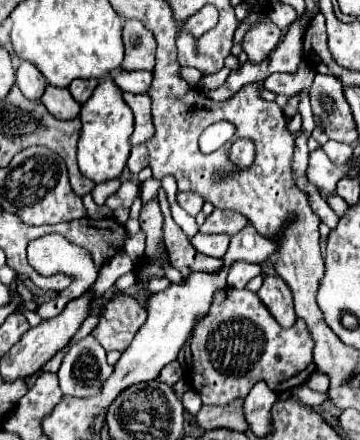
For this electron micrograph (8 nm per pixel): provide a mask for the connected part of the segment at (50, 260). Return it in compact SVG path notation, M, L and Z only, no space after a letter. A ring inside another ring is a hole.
M47 234L47 236L41 236L41 238L33 240L33 242L29 244L29 248L27 248L27 254L29 254L29 264L41 275L44 276L44 273L49 273L49 275L65 274L65 276L71 278L71 284L69 284L65 290L61 290L55 300L51 300L51 302L39 306L37 314L39 314L41 318L53 318L53 316L57 316L57 314L65 308L65 304L67 304L69 300L79 298L79 296L81 296L85 290L89 290L91 284L95 284L95 280L97 280L97 272L99 272L99 270L97 270L97 266L95 266L95 262L93 262L91 254L89 254L87 250L83 250L81 246L69 242L69 240L67 240L65 236L61 236L61 234Z

